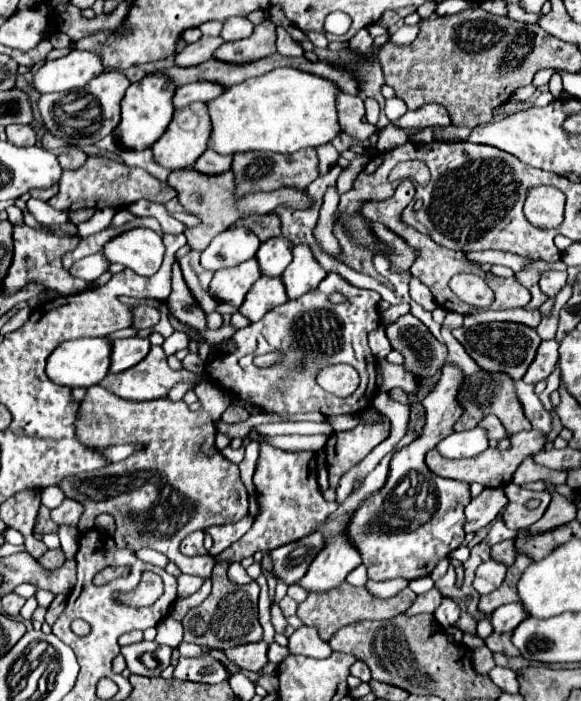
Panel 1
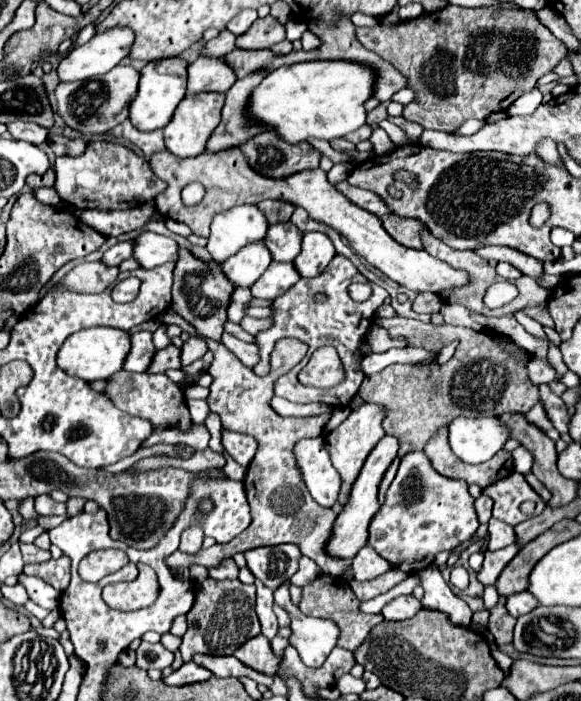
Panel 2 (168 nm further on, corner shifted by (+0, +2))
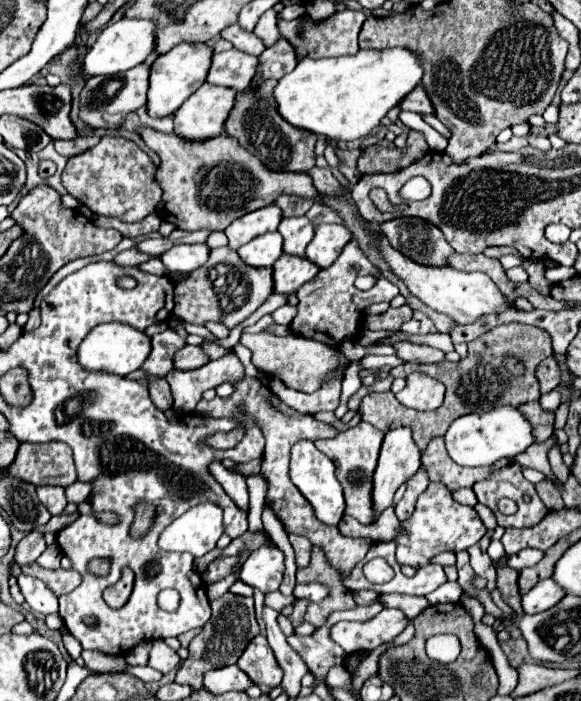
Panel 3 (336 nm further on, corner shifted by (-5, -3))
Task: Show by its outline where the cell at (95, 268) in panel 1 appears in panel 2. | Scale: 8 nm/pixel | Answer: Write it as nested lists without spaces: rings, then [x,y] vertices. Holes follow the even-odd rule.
[[[133,239],[117,243],[117,245],[113,245],[111,249],[105,251],[105,255],[103,255],[101,261],[107,263],[107,265],[119,265],[121,261],[125,261],[125,259],[129,259],[133,255],[133,245],[135,245]]]

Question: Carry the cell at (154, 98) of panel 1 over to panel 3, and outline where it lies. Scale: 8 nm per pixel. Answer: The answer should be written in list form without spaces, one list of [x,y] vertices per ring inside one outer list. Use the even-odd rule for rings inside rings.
[[[180,44],[172,48],[168,54],[162,54],[154,60],[150,68],[150,88],[148,88],[148,114],[152,118],[172,116],[188,96],[192,96],[206,80],[206,72],[210,66],[212,50],[206,44]]]

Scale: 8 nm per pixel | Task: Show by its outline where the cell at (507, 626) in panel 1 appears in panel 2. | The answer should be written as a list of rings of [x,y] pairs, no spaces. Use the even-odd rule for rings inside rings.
[[[521,591],[521,593],[515,593],[515,595],[507,597],[507,611],[513,617],[519,617],[519,615],[525,615],[525,613],[533,611],[537,605],[539,605],[537,597],[529,591]]]

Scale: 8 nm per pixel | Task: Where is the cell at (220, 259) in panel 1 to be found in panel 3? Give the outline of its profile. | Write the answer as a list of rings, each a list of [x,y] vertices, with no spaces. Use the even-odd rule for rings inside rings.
[[[274,204],[236,218],[236,222],[232,222],[224,230],[224,234],[228,236],[228,248],[238,250],[242,244],[248,244],[252,238],[256,238],[260,234],[276,232],[280,220],[282,220],[282,212]]]

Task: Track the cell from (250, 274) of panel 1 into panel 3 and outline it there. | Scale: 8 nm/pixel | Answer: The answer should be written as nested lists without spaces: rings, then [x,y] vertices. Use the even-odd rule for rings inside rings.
[[[270,232],[238,248],[238,256],[252,268],[270,268],[282,256],[282,236]]]

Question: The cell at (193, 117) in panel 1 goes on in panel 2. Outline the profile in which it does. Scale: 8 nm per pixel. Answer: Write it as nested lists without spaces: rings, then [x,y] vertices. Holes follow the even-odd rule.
[[[211,91],[209,93],[197,93],[193,97],[185,97],[177,105],[169,125],[163,129],[165,131],[165,147],[171,153],[175,153],[177,157],[195,157],[195,155],[203,153],[207,139],[211,137],[211,133],[215,131],[215,127],[221,121],[223,103],[225,103],[225,95],[223,93],[211,93]]]

